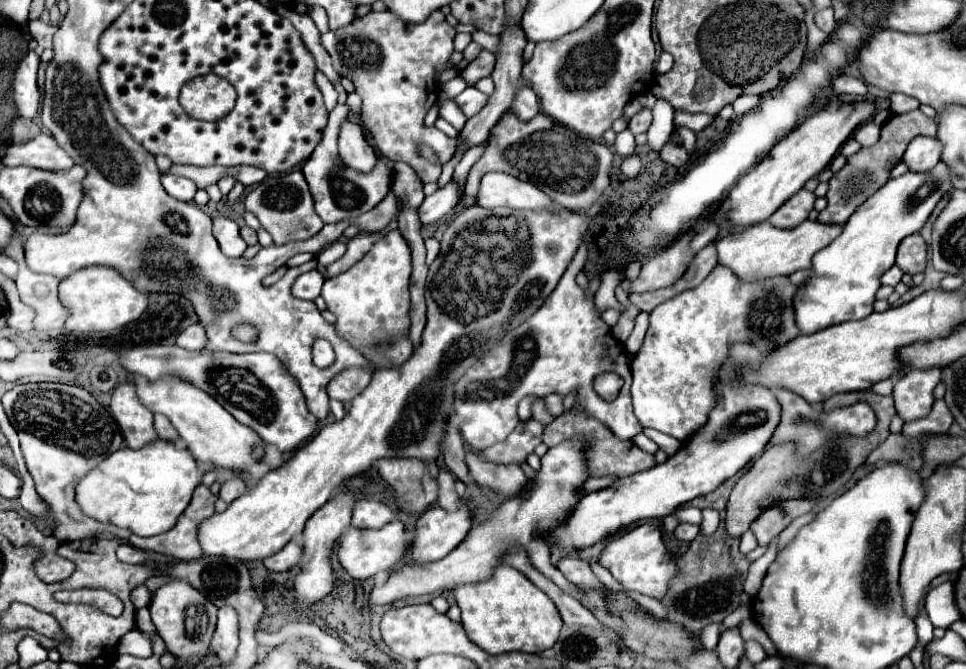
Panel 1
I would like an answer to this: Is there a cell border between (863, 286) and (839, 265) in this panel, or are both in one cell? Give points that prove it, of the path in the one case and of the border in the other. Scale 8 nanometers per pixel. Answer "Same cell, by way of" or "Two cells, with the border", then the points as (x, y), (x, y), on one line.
Same cell, by way of (854, 275)

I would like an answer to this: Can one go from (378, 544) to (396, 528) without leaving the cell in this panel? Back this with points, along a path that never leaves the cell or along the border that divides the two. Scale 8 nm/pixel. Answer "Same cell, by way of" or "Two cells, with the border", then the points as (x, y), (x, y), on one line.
Same cell, by way of (384, 536)

